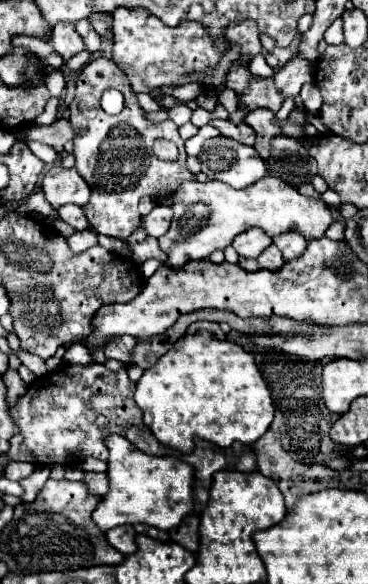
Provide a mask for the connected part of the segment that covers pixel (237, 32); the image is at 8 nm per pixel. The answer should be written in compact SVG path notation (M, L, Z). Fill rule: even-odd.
M231 22L229 30L225 30L225 38L229 38L229 48L239 46L241 56L253 58L255 54L261 52L261 42L259 42L259 30L257 22Z

